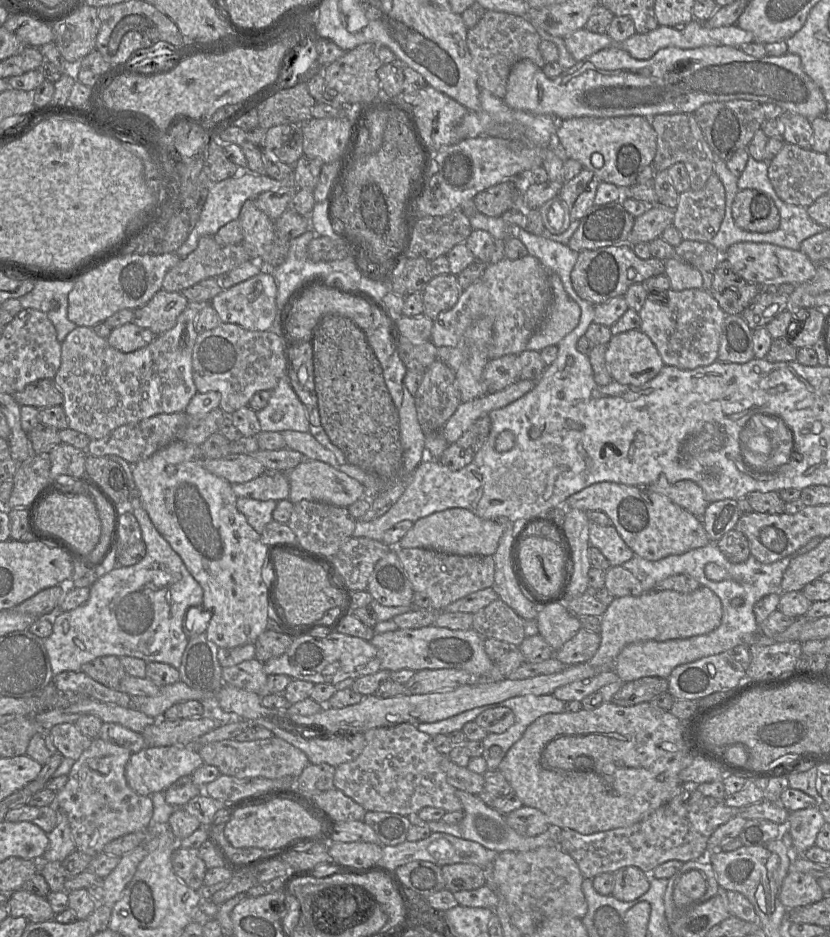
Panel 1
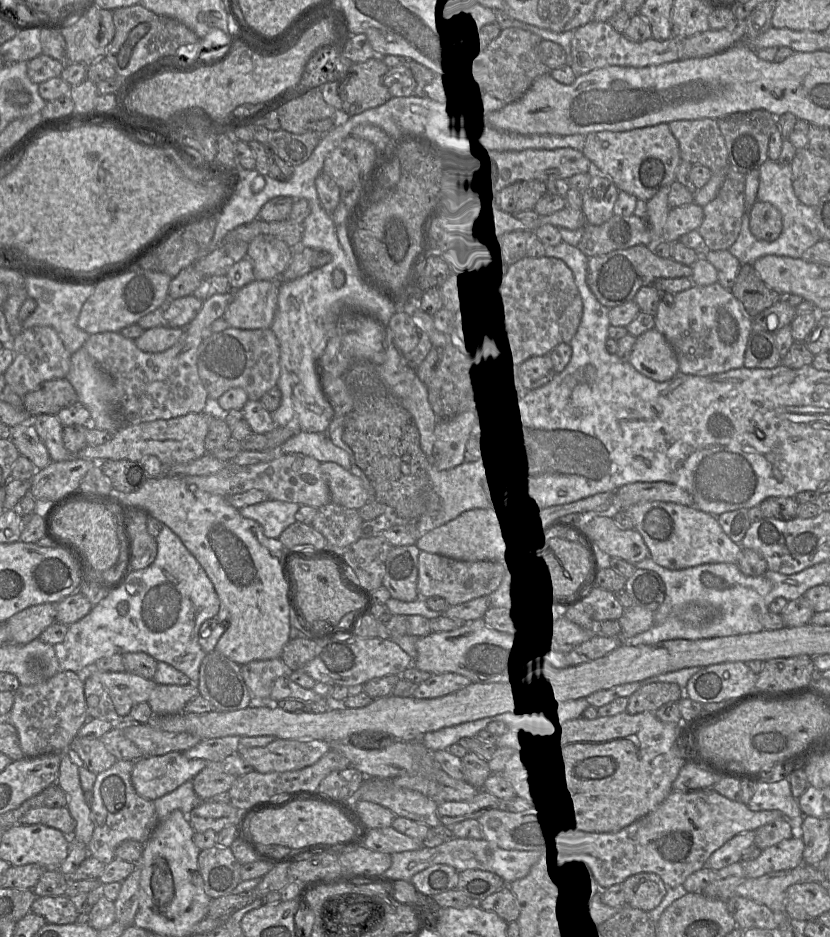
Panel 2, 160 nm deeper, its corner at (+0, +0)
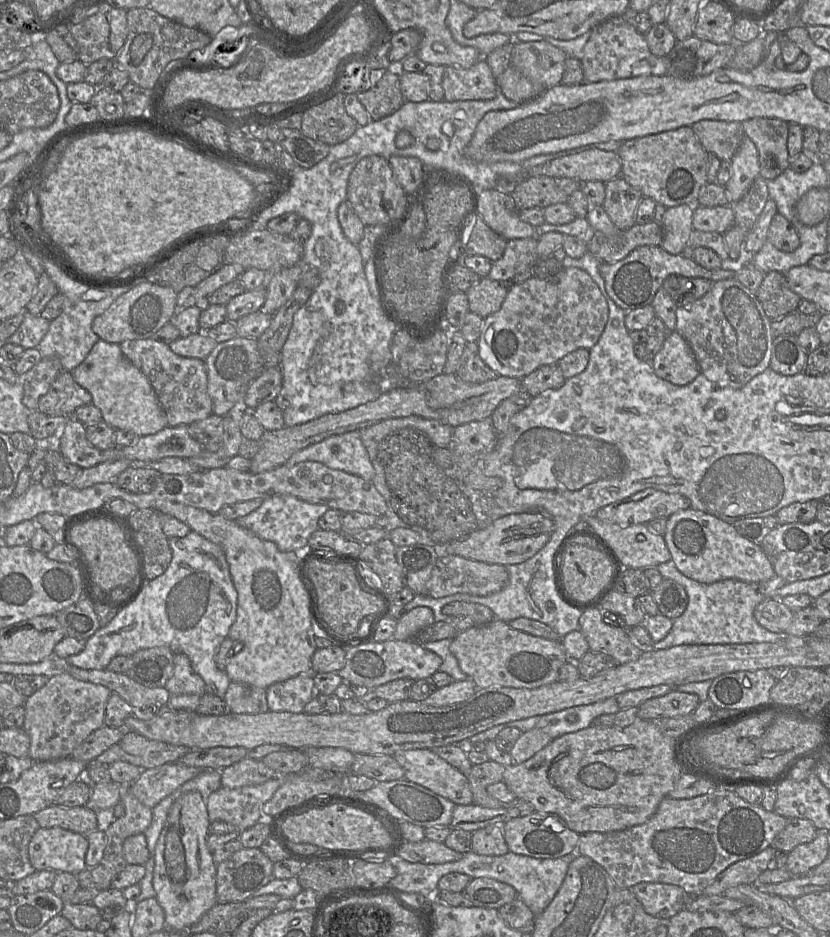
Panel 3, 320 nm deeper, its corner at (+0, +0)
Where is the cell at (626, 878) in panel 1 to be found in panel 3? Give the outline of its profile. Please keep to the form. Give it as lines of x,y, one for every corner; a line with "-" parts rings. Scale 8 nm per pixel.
639,882
631,890
648,914
664,919
683,910
692,897
682,887
668,883

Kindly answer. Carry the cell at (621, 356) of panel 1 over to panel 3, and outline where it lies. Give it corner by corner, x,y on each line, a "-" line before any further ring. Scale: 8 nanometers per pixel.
676,331
667,336
650,363
658,377
674,385
687,385
701,374
689,344

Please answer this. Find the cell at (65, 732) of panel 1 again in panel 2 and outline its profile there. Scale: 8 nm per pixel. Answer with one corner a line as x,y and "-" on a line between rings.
77,736
69,748
77,753
83,766
94,774
109,769
118,760
107,750
100,739

